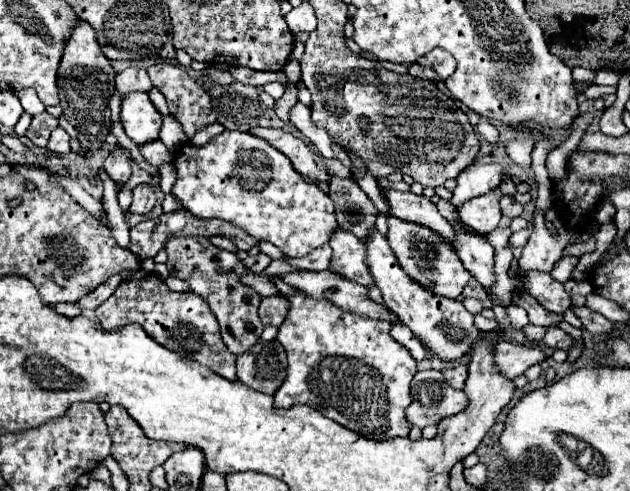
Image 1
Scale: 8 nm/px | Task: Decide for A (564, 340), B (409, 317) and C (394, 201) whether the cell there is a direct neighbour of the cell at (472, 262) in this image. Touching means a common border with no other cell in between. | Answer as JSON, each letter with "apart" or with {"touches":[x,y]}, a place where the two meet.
{"A":"apart","B":"apart","C":{"touches":[455,239]}}

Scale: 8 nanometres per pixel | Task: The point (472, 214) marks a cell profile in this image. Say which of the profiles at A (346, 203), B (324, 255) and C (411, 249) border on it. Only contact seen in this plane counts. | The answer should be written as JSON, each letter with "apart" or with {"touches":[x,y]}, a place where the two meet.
{"A":"apart","B":"apart","C":"apart"}

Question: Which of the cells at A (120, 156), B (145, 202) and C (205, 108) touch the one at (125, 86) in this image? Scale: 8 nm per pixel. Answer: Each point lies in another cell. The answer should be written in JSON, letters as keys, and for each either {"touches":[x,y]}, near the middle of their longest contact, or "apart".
{"A":"apart","B":"apart","C":{"touches":[149,77]}}

